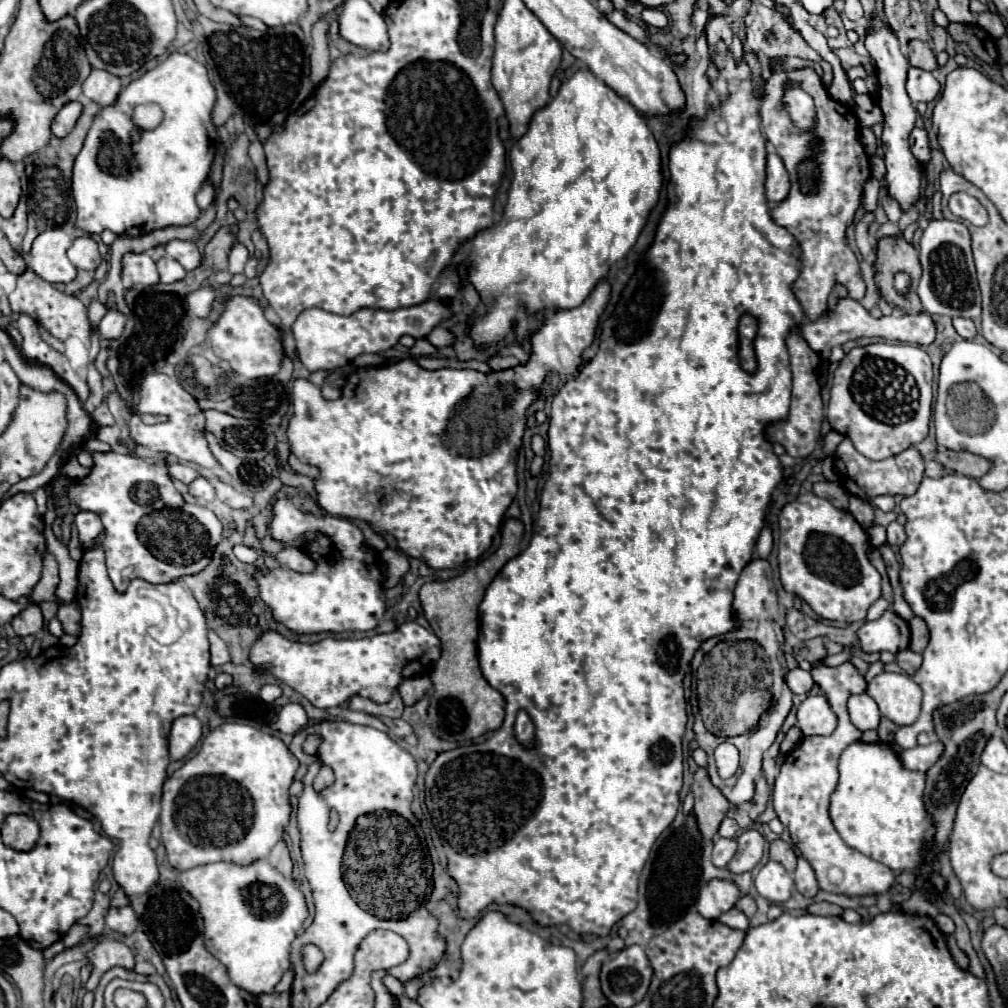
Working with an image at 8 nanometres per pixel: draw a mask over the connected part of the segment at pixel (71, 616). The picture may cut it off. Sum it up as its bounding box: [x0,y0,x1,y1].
[57,602,81,636]

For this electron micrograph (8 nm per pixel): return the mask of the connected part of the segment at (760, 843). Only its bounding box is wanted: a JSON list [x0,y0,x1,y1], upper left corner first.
[727,828,765,872]

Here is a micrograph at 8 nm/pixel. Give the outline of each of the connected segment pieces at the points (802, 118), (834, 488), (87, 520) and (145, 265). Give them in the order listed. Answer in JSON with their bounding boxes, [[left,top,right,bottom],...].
[[783,86,815,130],[813,482,849,510],[77,510,103,546],[123,252,159,286]]

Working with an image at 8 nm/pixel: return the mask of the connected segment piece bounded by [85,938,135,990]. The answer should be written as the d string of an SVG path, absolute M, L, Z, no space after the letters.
M99 938L93 946L93 950L85 952L85 956L89 958L89 962L93 964L93 972L91 978L87 980L85 988L87 990L95 990L99 978L113 966L123 966L123 968L133 968L135 966L135 954L133 950L119 942L119 940L111 940L111 938Z

